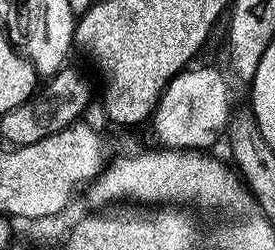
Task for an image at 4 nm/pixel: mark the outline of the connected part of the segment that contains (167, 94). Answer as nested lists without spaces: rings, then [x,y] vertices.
[[[189,68],[180,73],[176,79],[170,82],[160,97],[160,103],[156,112],[150,118],[152,133],[157,137],[159,144],[165,149],[195,149],[208,151],[216,140],[221,140],[222,134],[228,128],[228,120],[232,118],[234,104],[232,105],[232,81],[220,69],[196,69]]]

